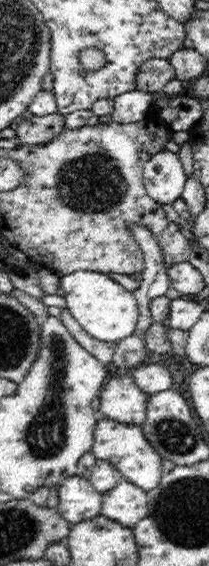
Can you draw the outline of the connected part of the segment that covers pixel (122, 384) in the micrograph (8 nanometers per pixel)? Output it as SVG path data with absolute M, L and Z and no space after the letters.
M116 374L103 385L98 418L115 419L122 423L144 423L150 394L142 391L133 375Z

